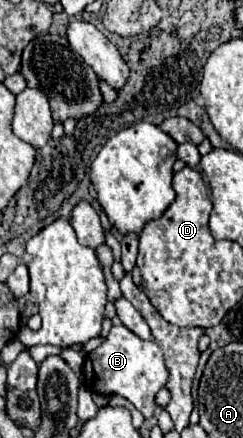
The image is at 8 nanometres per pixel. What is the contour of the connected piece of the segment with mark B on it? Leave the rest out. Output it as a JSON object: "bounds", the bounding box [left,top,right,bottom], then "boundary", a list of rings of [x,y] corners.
{"bounds":[84,324,168,420],"boundary":[[[122,324],[112,326],[106,340],[96,350],[86,354],[84,386],[92,392],[124,396],[134,404],[136,410],[142,412],[146,420],[152,418],[154,396],[166,384],[166,380],[168,380],[168,370],[164,366],[158,344],[152,340],[142,340]]]}

